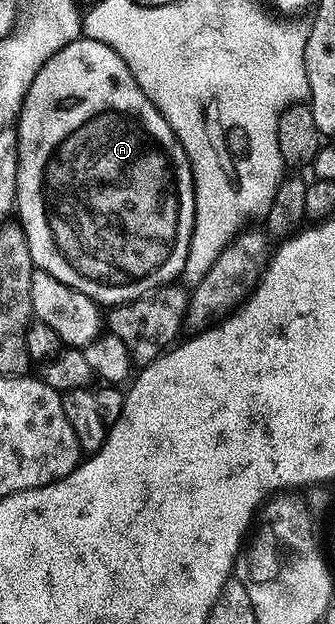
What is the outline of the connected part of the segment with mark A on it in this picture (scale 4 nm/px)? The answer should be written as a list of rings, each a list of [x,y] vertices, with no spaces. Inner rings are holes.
[[[79,38],[73,40],[64,50],[52,54],[44,66],[32,78],[32,86],[28,86],[28,94],[22,103],[22,111],[16,121],[18,133],[18,202],[16,220],[21,224],[28,238],[28,250],[32,254],[35,269],[52,274],[52,278],[60,278],[64,286],[72,286],[72,290],[80,290],[80,294],[88,294],[88,298],[97,300],[102,306],[117,306],[134,300],[137,296],[145,296],[154,288],[177,281],[184,270],[184,258],[188,258],[188,246],[194,229],[194,179],[188,158],[184,154],[184,146],[176,138],[172,126],[156,110],[156,106],[140,90],[133,77],[132,70],[112,48],[104,42]]]

